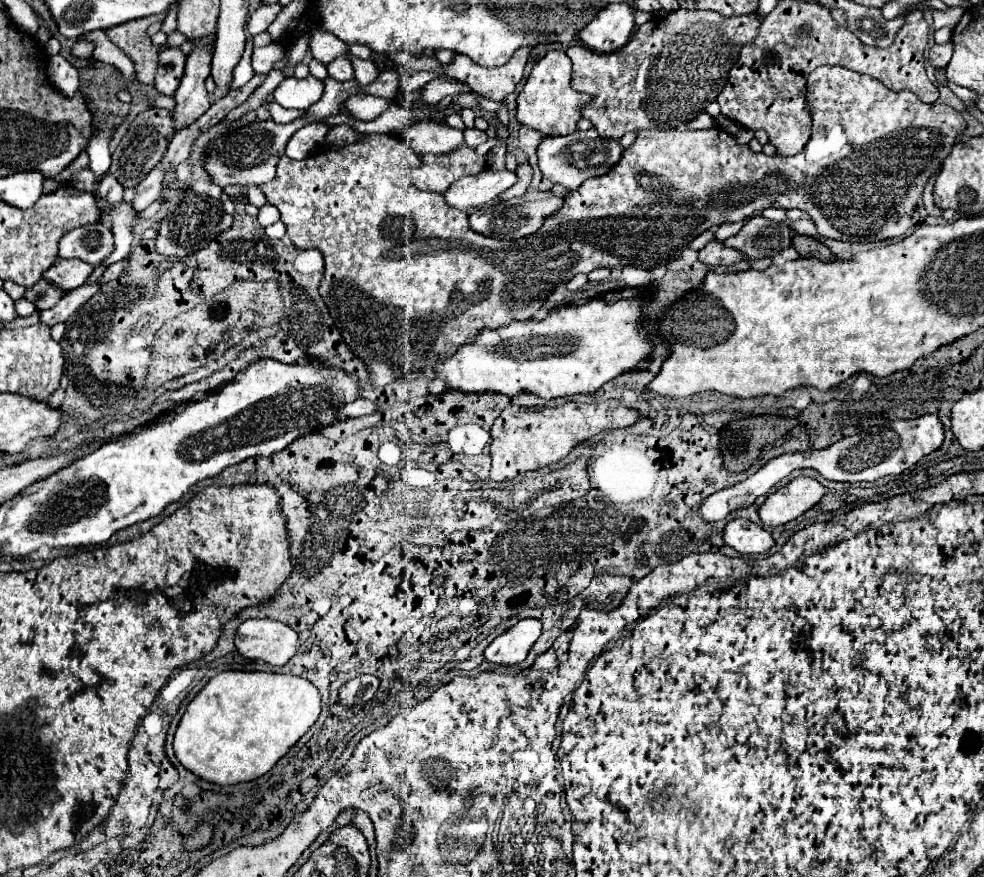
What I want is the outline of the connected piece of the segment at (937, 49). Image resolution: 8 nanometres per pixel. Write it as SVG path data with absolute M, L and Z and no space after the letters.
M948 42L948 44L944 44L944 46L938 46L938 44L936 44L936 46L932 46L930 52L928 52L928 60L930 60L930 64L932 64L934 68L946 68L950 56L952 56L952 42Z

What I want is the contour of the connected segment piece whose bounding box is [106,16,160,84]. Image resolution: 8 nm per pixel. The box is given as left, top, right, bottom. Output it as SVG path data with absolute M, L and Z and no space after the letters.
M150 16L148 20L130 20L116 28L108 28L106 36L114 42L124 54L134 62L136 78L144 84L154 84L154 72L158 64L158 50L154 48L150 36L146 34L148 26L158 22L160 16Z

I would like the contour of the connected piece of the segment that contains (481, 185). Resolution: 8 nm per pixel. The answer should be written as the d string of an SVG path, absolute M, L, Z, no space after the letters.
M484 168L480 174L464 176L456 180L452 188L444 192L444 200L450 208L472 212L472 210L482 208L484 204L490 204L504 190L508 190L514 182L516 182L514 172L508 172L508 170L494 172L490 168Z

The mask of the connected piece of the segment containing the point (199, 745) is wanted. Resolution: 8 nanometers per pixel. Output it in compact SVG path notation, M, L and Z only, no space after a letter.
M218 672L188 704L174 734L174 752L184 768L214 784L250 782L274 764L320 716L320 694L312 682L276 672Z

